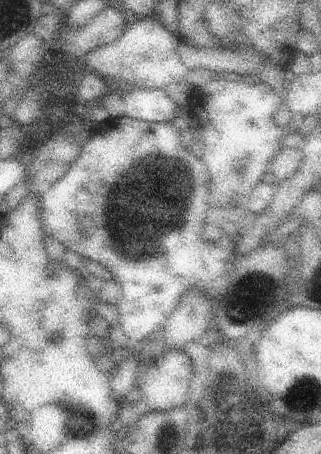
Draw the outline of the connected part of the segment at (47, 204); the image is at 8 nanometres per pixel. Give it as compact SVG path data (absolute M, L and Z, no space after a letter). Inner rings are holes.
M121 116L121 118L107 118L101 126L93 128L93 136L83 144L81 156L77 156L77 160L73 162L73 166L69 168L69 172L65 172L65 176L49 190L45 192L45 196L39 202L41 208L41 224L43 224L43 236L53 236L61 246L65 246L65 250L69 252L77 252L79 256L85 256L89 260L95 260L101 264L101 268L105 268L111 278L115 282L119 282L121 288L121 302L109 310L109 316L115 322L115 334L125 340L125 350L133 350L137 348L143 340L157 336L163 326L167 324L167 318L175 312L175 308L179 306L179 298L183 292L187 292L187 288L199 286L203 288L207 294L211 294L209 290L213 288L213 292L225 282L225 278L233 272L233 260L237 258L237 250L229 244L209 244L205 242L205 238L201 236L201 228L203 228L203 218L207 212L207 170L205 164L201 164L203 160L199 158L195 148L185 148L183 146L183 134L175 128L173 122L143 122L143 120L135 120L129 116Z

